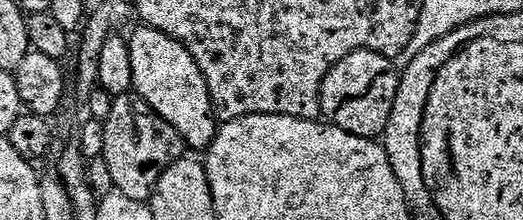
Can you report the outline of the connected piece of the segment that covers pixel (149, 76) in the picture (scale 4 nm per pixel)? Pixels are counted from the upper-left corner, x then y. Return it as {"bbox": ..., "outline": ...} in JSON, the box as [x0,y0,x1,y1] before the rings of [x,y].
{"bbox":[128,27,218,150],"outline":[[[140,27],[130,37],[128,50],[135,96],[145,101],[162,119],[166,119],[166,123],[178,131],[189,150],[207,150],[216,137],[218,118],[212,112],[212,96],[206,79],[188,48],[162,31]]]}

